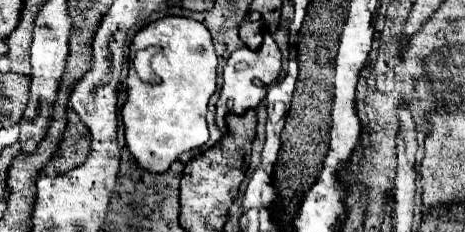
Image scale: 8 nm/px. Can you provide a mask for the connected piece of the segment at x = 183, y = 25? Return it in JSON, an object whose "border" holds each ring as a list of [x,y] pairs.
{"border":[[[185,16],[159,18],[147,24],[145,28],[141,28],[131,42],[131,52],[149,46],[173,48],[183,42],[185,42],[185,52],[195,52],[193,80],[185,82],[185,88],[169,88],[169,84],[165,82],[151,84],[151,82],[143,82],[137,76],[127,78],[127,102],[121,108],[127,148],[141,168],[153,172],[165,172],[181,152],[199,148],[209,140],[205,112],[207,112],[207,102],[217,86],[215,80],[217,56],[211,44],[209,30],[201,22]]]}

